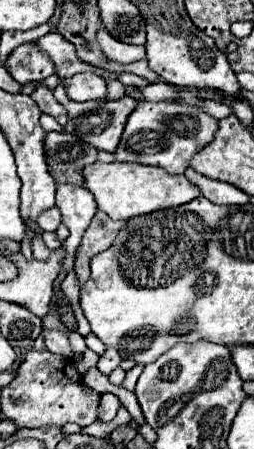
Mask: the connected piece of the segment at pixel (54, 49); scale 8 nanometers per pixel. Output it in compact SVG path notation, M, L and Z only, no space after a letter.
M55 31L43 35L41 39L37 39L37 45L41 49L47 51L47 55L55 61L55 71L59 75L59 79L65 79L73 73L91 71L97 73L99 76L103 76L105 70L83 63L75 57L75 51L73 51L73 45L69 41L65 41L61 35L57 35Z

